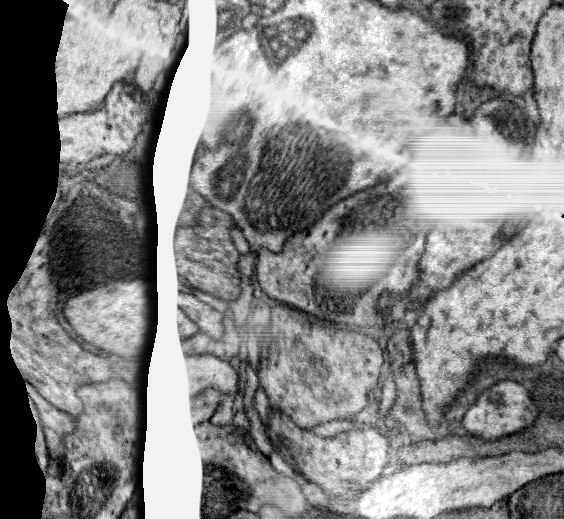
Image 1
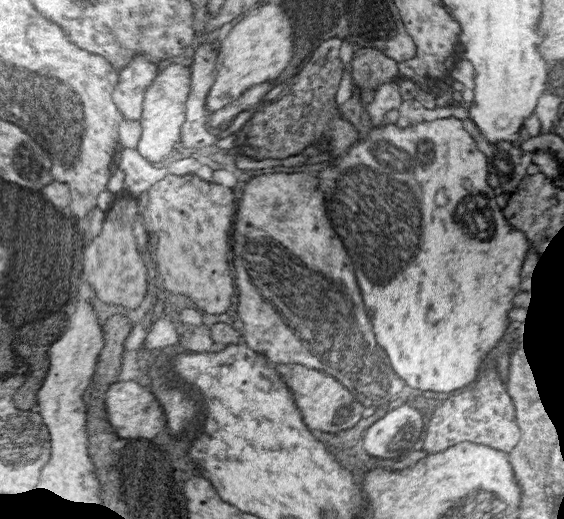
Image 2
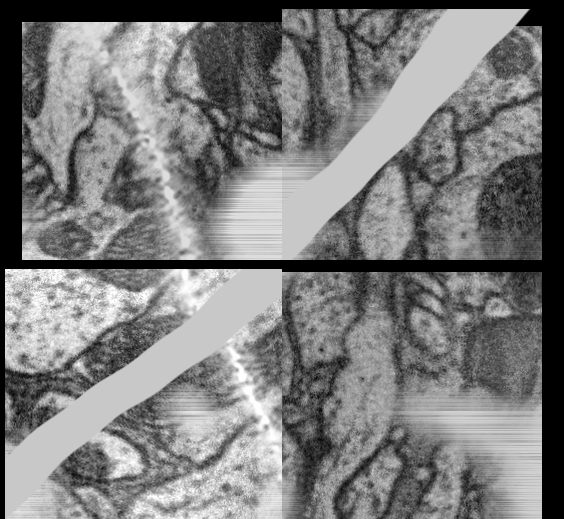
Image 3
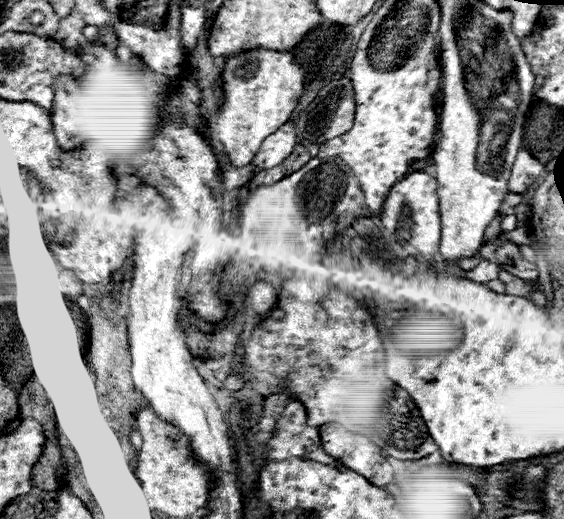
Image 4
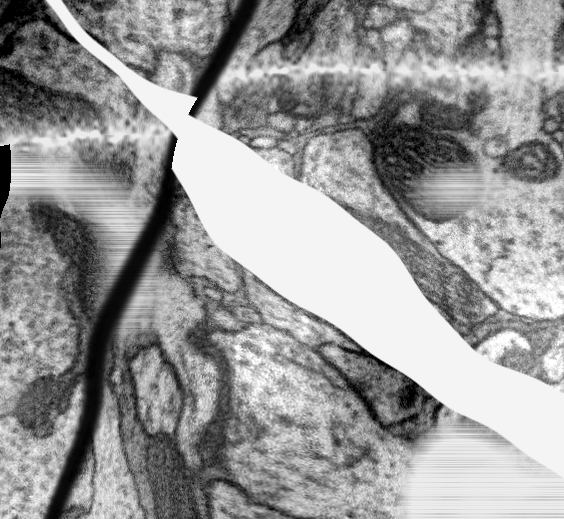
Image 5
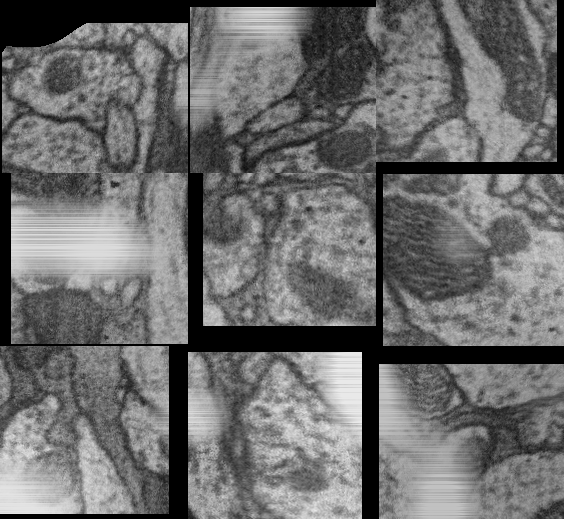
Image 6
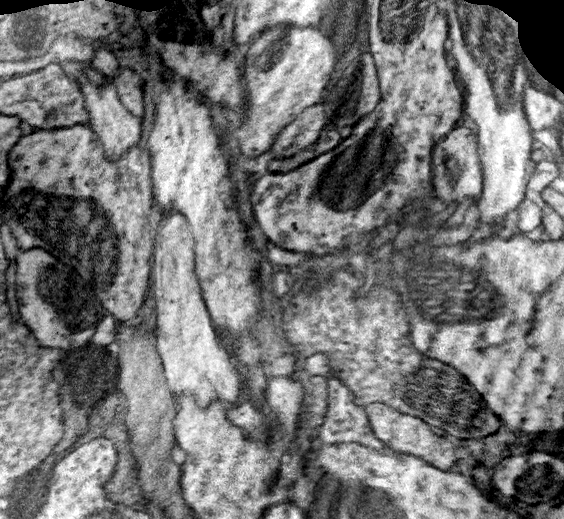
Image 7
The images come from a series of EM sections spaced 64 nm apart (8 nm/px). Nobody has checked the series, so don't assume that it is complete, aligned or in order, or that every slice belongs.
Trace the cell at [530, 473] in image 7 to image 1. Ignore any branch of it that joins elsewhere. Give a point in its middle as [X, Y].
[501, 129]

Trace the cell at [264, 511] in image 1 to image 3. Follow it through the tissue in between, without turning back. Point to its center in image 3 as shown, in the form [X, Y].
[496, 309]

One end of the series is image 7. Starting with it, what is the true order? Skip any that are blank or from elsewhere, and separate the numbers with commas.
7, 4, 6, 3, 5, 2, 1

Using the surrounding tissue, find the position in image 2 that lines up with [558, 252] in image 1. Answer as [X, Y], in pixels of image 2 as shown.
[294, 484]

